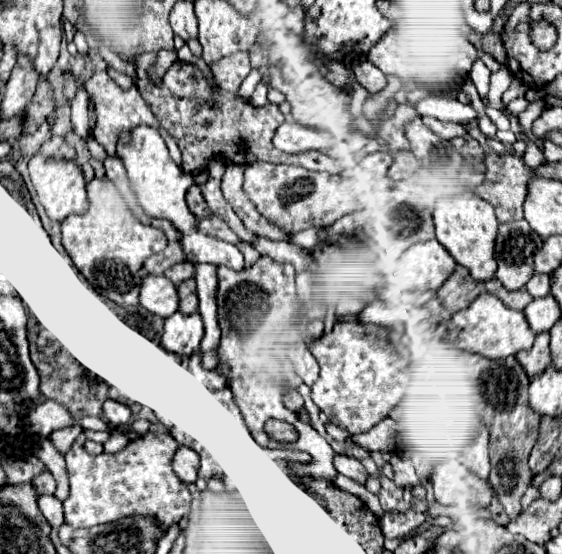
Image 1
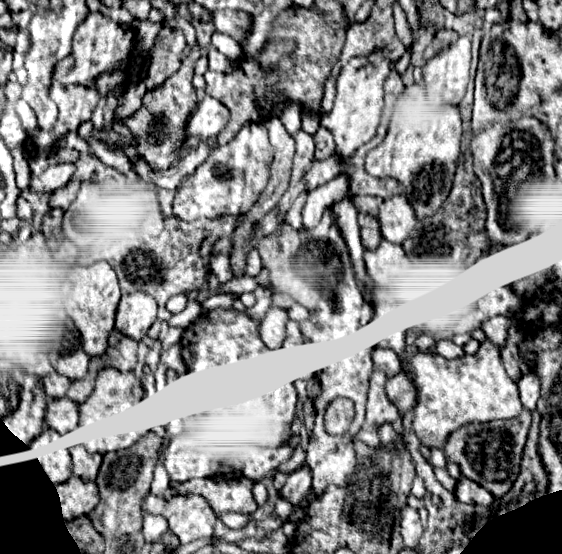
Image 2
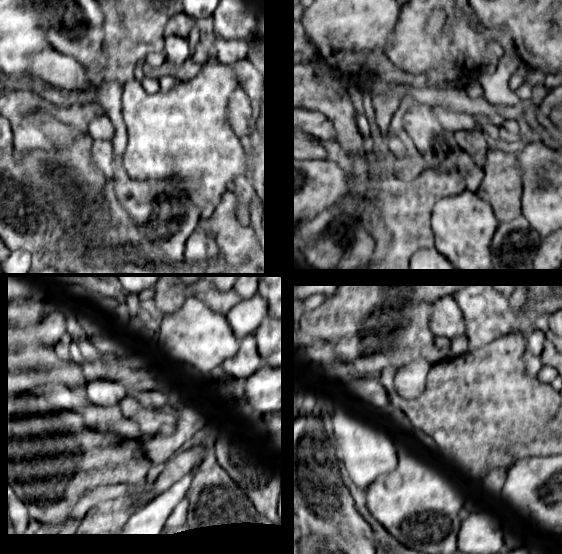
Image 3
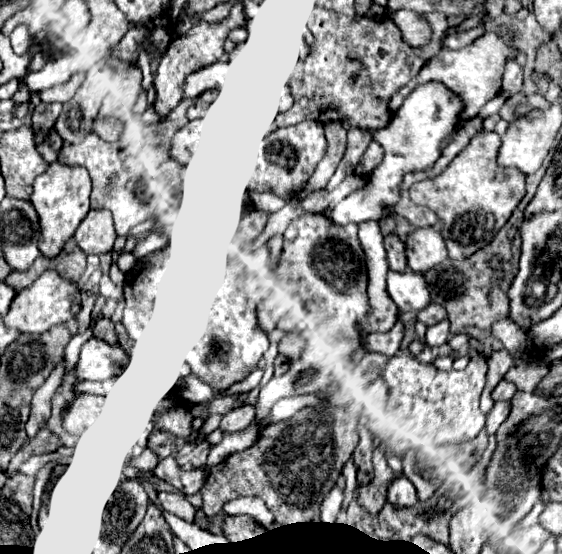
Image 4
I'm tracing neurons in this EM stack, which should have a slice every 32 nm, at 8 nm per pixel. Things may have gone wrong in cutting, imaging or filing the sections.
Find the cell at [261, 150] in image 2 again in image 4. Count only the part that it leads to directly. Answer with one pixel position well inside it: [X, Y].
[285, 160]

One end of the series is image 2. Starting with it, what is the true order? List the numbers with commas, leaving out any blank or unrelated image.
2, 1, 4, 3

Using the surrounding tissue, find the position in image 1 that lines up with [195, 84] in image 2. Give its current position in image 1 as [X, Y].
[289, 109]

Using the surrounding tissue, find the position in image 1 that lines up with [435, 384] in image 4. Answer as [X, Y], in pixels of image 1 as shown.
[122, 462]

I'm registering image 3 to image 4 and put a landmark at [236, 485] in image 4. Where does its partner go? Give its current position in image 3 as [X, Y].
[107, 470]

